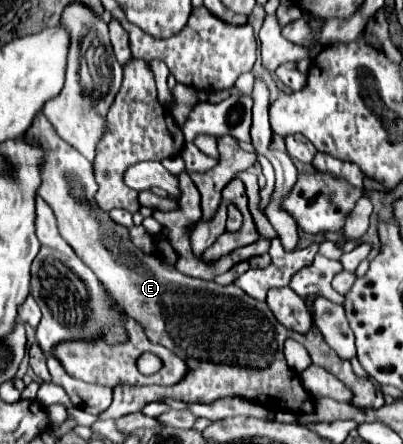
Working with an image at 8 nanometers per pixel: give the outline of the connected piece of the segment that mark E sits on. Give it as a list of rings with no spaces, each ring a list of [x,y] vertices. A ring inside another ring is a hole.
[[[39,113],[31,125],[31,133],[39,133],[47,141],[47,165],[43,165],[43,183],[39,195],[51,205],[59,233],[73,247],[79,259],[99,277],[103,287],[111,293],[117,305],[135,319],[149,341],[159,343],[179,355],[189,371],[185,377],[171,385],[117,385],[113,389],[111,407],[101,413],[101,419],[119,419],[123,415],[141,411],[147,403],[173,397],[183,403],[213,403],[221,397],[243,397],[263,407],[281,409],[289,413],[307,413],[313,409],[313,397],[303,389],[299,375],[287,365],[283,357],[285,339],[299,341],[315,359],[315,365],[329,369],[335,377],[353,389],[353,405],[357,407],[383,407],[383,393],[369,381],[353,373],[351,361],[341,359],[323,339],[314,322],[313,301],[318,295],[310,295],[304,301],[312,315],[312,327],[307,333],[297,333],[283,327],[265,301],[247,297],[237,285],[217,285],[215,281],[193,279],[179,273],[173,265],[165,263],[157,255],[143,253],[133,245],[129,229],[117,225],[107,211],[95,203],[99,189],[91,163],[75,153],[53,129],[53,125]]]

